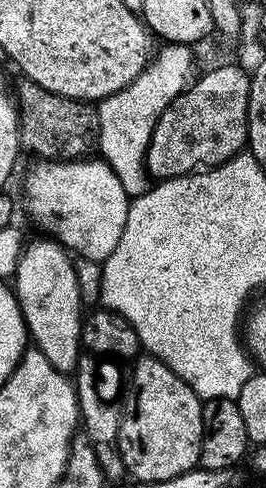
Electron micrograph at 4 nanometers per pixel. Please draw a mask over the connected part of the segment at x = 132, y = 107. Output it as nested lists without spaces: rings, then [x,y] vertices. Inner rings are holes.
[[[168,43],[167,45],[164,45],[163,47],[165,48],[162,51],[160,49],[154,55],[153,61],[148,65],[148,67],[144,69],[144,71],[142,71],[139,74],[137,79],[132,80],[131,83],[128,84],[128,86],[123,88],[123,90],[117,91],[115,94],[109,95],[108,98],[98,101],[98,104],[96,105],[97,117],[99,118],[99,124],[100,124],[100,130],[98,132],[98,143],[97,143],[98,153],[100,154],[100,157],[105,161],[105,163],[111,166],[111,168],[114,170],[116,177],[119,178],[119,182],[122,182],[123,184],[124,192],[131,198],[135,196],[141,196],[143,195],[143,193],[147,192],[149,189],[149,178],[145,170],[145,158],[146,158],[146,152],[150,148],[151,134],[154,133],[155,123],[158,122],[163,110],[165,110],[167,106],[171,104],[174,98],[181,95],[181,93],[184,92],[188,88],[195,74],[193,72],[195,70],[194,52],[196,51],[194,50],[194,47],[192,45]]]

